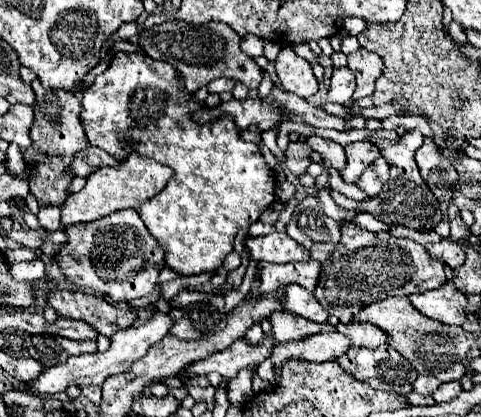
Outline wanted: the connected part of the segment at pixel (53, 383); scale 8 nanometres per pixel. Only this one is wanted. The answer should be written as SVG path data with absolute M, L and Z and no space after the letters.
M155 312L153 318L143 324L143 326L131 326L127 330L119 330L113 338L111 338L111 348L105 350L105 352L95 352L95 354L81 354L81 356L75 356L75 358L69 358L65 364L59 364L59 366L53 366L53 368L47 368L43 370L35 380L31 382L21 382L17 388L19 390L27 390L29 394L37 394L37 396L43 396L43 394L61 394L67 390L67 386L75 384L75 386L81 386L81 384L97 384L101 386L105 382L105 378L113 376L113 374L121 374L121 372L129 372L131 370L131 364L139 358L143 358L147 354L147 350L157 344L171 328L173 320L167 316L167 314L161 314L161 312Z

